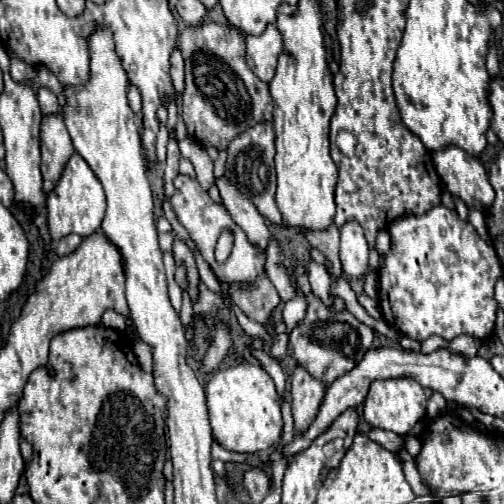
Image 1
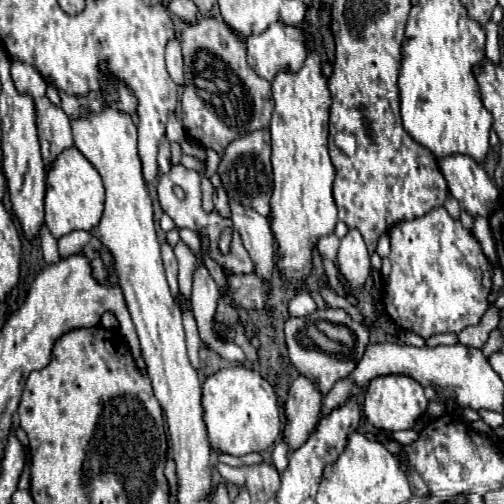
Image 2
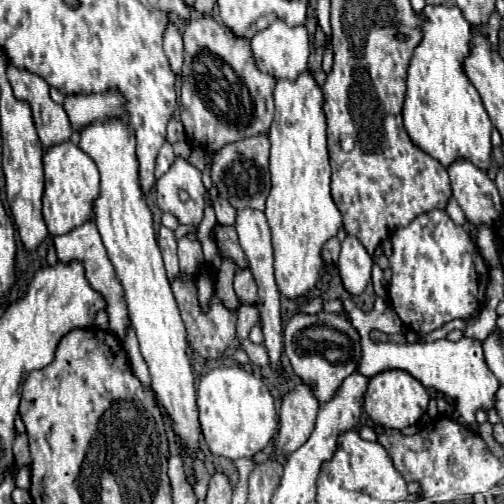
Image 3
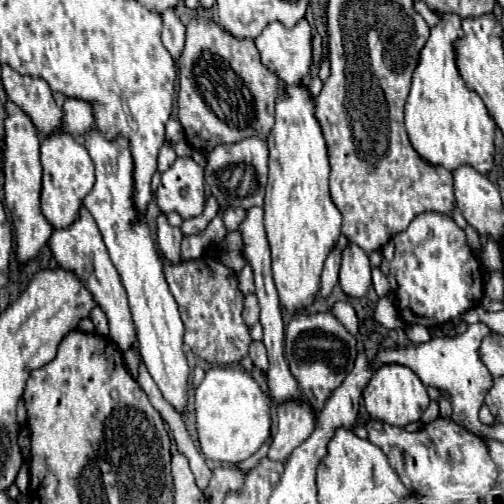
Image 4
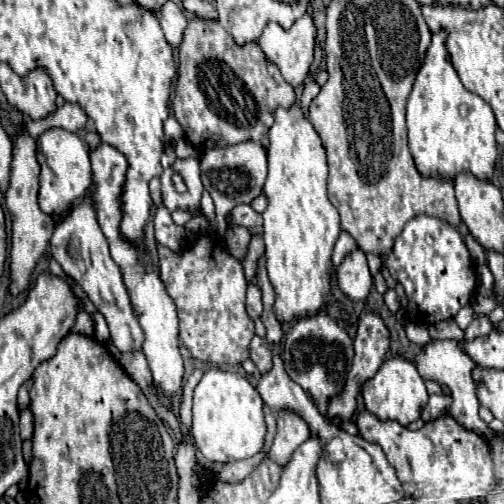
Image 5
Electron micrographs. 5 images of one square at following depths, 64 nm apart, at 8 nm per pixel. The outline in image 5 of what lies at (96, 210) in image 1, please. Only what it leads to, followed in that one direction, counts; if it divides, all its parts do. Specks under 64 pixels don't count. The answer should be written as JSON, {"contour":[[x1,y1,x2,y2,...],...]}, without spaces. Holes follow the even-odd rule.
{"contour":[[50,128,38,140,38,162,40,162,40,194,38,204,44,214,66,216,72,210,76,198,82,198,92,186,92,168,88,158,88,148,78,134,64,128]]}

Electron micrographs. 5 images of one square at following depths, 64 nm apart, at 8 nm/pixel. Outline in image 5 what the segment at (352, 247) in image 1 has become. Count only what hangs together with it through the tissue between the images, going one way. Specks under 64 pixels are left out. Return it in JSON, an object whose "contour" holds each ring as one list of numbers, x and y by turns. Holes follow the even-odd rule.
{"contour":[[360,248,352,250,336,272,336,282,340,290,352,300,364,300,372,288,372,274,368,270,366,254]]}

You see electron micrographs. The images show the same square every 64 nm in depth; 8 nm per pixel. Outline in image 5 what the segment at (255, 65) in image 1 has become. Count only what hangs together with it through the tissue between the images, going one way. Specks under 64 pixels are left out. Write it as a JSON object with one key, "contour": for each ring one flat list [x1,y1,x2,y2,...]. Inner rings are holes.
{"contour":[[304,14,300,20,294,22,294,26,290,30,284,30,280,24,276,22,270,22,258,44,266,56,266,60,274,66,278,66,280,74,284,76,284,80,290,84,290,86,300,86,304,82,304,78,308,76,308,70,310,70,310,64,314,60,314,40,316,40,316,26,312,22,312,18,308,14]]}

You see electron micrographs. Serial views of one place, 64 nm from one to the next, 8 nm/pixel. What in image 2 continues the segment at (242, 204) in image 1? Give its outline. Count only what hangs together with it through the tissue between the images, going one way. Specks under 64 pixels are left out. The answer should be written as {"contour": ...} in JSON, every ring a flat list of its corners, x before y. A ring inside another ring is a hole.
{"contour":[[228,198,230,210,232,210,232,222,234,228,240,232,244,246,248,248,254,264,256,274,264,276,266,280,272,280,274,270,274,236,270,228,270,220,260,216,254,208,242,206,238,200]]}

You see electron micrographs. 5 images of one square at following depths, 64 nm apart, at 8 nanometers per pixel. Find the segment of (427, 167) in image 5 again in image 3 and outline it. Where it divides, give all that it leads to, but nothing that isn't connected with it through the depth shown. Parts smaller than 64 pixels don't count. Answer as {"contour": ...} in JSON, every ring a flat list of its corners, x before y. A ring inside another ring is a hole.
{"contour":[[426,4,422,10,422,40,414,48,406,76,406,100,404,100,404,128,412,142,442,166,458,158,466,158,478,168,490,166,492,154,492,122,478,90,464,72,464,60,474,48,476,30,464,20,464,14,456,6]]}

